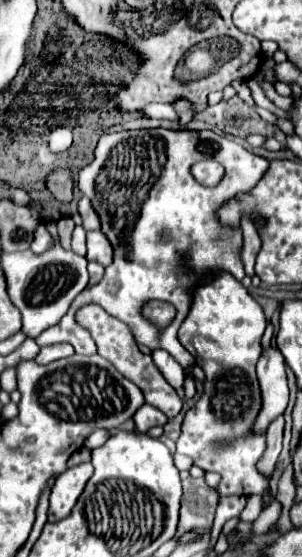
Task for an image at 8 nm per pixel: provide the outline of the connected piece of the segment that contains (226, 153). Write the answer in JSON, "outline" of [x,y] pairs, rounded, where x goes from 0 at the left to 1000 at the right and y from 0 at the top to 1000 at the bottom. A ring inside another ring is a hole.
{"outline":[[[464,230],[464,233],[404,233],[377,241],[344,241],[325,251],[311,287],[265,305],[265,323],[258,323],[258,341],[272,352],[298,355],[305,373],[318,377],[331,391],[331,413],[338,420],[364,431],[377,445],[377,470],[351,481],[351,492],[331,510],[272,521],[252,539],[238,542],[232,557],[219,567],[152,589],[132,603],[119,603],[126,621],[166,621],[185,614],[232,614],[252,628],[252,636],[318,636],[318,618],[305,603],[265,589],[245,575],[245,560],[278,549],[278,546],[331,546],[364,567],[404,575],[411,582],[430,585],[430,596],[444,600],[450,614],[470,614],[490,625],[543,625],[576,639],[576,646],[609,661],[636,664],[649,657],[649,643],[596,618],[589,610],[589,589],[623,564],[629,553],[629,513],[642,510],[649,492],[675,488],[675,481],[742,481],[762,488],[781,503],[801,503],[808,492],[808,474],[795,467],[795,445],[801,445],[801,409],[762,409],[748,402],[728,402],[722,381],[735,370],[755,366],[755,359],[795,345],[834,345],[834,338],[861,327],[861,316],[874,316],[887,305],[887,287],[815,269],[801,259],[781,259],[755,251],[735,241],[715,241],[702,233],[556,233],[556,230]],[[662,287],[715,287],[742,298],[748,312],[742,323],[715,338],[675,338],[649,330],[649,323],[629,316],[629,298]],[[596,463],[616,463],[623,474],[636,474],[636,488],[609,492],[589,485]],[[490,535],[523,535],[543,542],[563,542],[583,553],[583,571],[576,578],[523,600],[523,592],[470,571],[464,549]]]}

